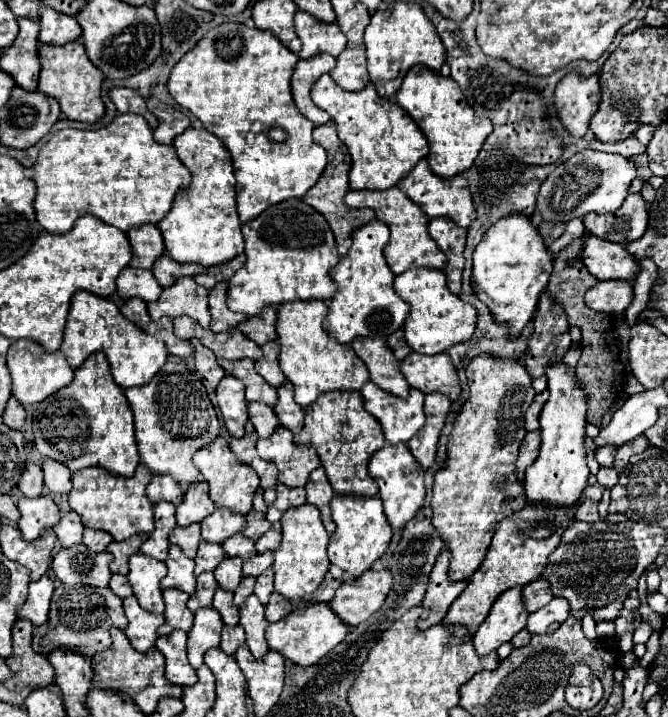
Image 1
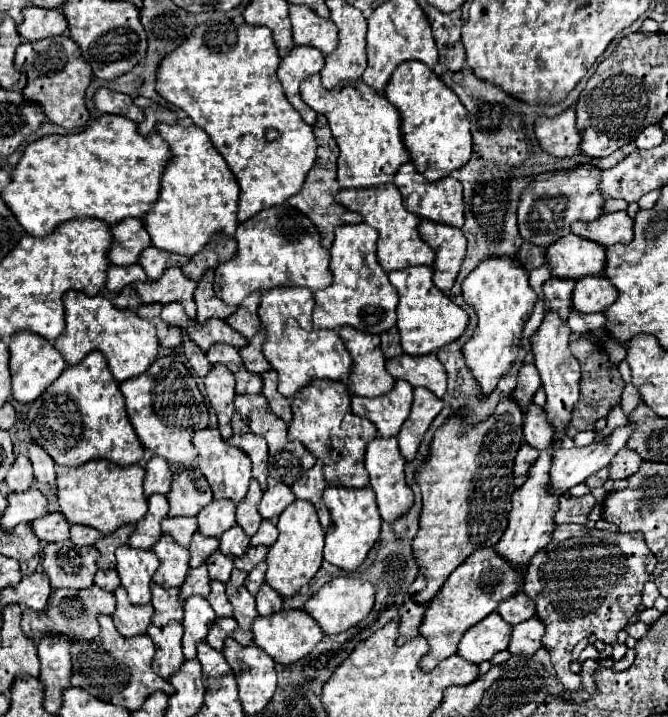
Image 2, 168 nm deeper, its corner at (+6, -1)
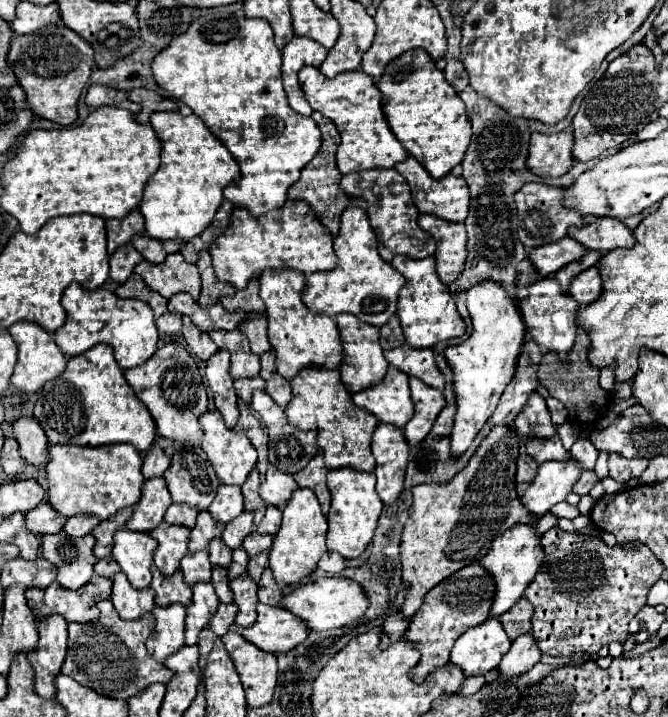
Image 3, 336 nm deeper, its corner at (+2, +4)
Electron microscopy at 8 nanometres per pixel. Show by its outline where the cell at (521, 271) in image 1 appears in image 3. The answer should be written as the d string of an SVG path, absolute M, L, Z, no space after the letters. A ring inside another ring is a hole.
M481 283L469 289L467 309L473 323L471 335L457 345L449 345L443 355L453 371L453 387L457 399L457 413L451 431L451 457L463 455L473 443L475 435L483 429L487 419L493 415L499 397L507 383L513 379L515 363L521 353L525 323L519 313L519 305L501 291L499 283Z

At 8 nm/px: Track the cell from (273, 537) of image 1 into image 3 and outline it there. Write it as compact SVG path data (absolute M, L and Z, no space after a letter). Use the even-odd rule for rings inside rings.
M273 505L267 507L267 513L263 517L263 521L257 525L257 531L259 533L269 533L269 535L275 535L279 531L279 525L281 525L281 511Z

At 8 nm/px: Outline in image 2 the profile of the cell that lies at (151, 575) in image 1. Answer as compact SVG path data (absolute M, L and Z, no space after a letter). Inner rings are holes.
M117 548L117 572L121 586L127 590L131 604L149 604L151 602L151 578L159 568L155 552L141 552L135 548Z

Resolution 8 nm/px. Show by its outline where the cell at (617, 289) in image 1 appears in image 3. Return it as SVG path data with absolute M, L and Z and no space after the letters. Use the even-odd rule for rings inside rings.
M593 265L589 269L585 269L583 273L579 273L571 283L569 289L571 297L579 303L579 305L587 305L593 303L599 295L601 295L601 277L599 277L599 269Z

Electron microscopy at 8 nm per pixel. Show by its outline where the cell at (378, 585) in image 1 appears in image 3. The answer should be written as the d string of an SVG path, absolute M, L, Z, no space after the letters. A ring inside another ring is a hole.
M317 577L307 585L297 587L293 593L285 595L281 599L281 605L289 609L295 617L303 619L311 631L327 631L359 619L367 611L369 603L359 583L341 577Z

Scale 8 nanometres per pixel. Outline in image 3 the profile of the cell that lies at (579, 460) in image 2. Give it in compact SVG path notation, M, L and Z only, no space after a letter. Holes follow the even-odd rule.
M569 459L569 463L557 463L549 461L539 465L539 471L531 483L531 487L521 497L523 507L531 515L543 515L547 513L555 503L565 501L565 497L571 493L575 481L581 475L581 467Z

